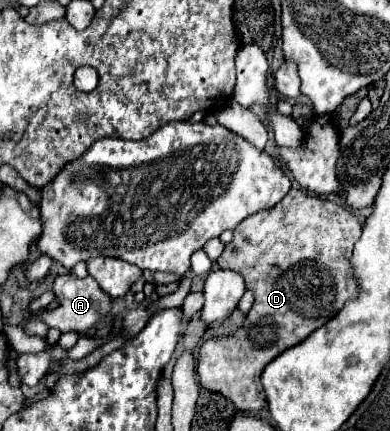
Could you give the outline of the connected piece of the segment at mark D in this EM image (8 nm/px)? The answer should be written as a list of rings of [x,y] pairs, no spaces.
[[[291,189],[285,199],[281,199],[273,209],[261,211],[249,219],[245,219],[235,231],[233,241],[225,245],[225,251],[217,259],[221,269],[237,271],[249,291],[255,293],[255,303],[247,313],[243,327],[231,335],[221,339],[207,339],[199,351],[197,375],[199,383],[215,393],[225,395],[235,403],[239,411],[257,413],[267,407],[265,391],[261,385],[263,367],[267,367],[277,355],[285,349],[307,339],[315,329],[323,327],[329,319],[333,319],[341,307],[357,297],[357,281],[351,269],[351,251],[357,239],[361,237],[361,225],[357,217],[341,205],[325,201],[317,195],[311,195],[301,189]]]

